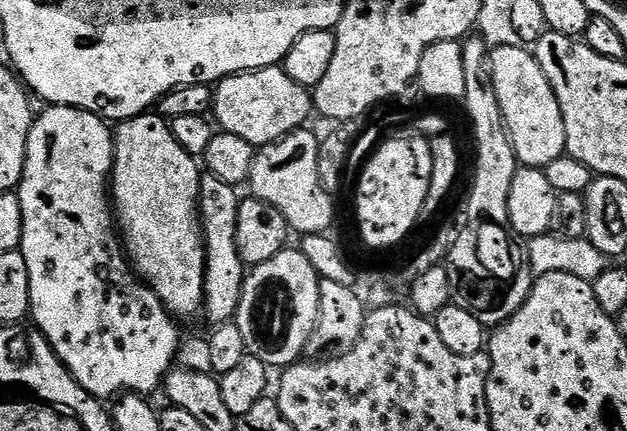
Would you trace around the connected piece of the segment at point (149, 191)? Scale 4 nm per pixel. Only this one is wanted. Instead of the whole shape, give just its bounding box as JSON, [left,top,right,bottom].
[109,114,207,321]

